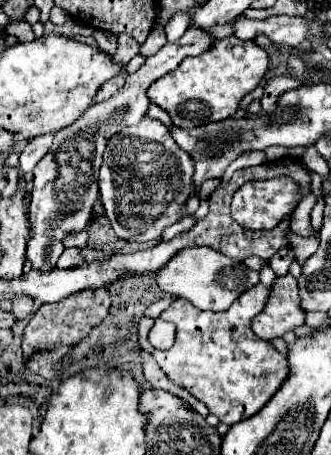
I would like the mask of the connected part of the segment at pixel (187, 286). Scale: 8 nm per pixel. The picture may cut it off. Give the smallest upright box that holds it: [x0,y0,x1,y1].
[157,248,259,312]

